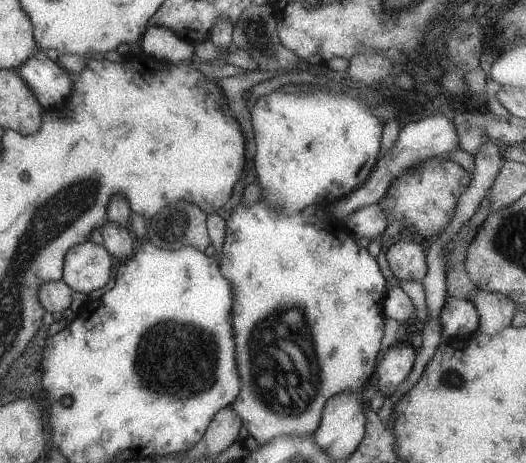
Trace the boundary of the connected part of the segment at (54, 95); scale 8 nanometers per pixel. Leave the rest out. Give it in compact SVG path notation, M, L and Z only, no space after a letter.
M38 49L16 69L42 109L58 107L70 95L72 78Z

